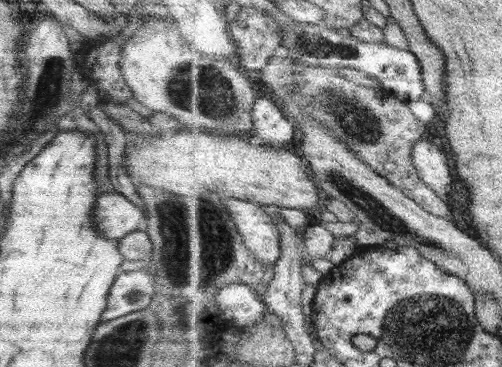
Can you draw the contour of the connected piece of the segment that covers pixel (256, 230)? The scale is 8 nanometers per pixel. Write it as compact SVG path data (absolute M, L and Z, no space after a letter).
M223 198L241 232L245 245L266 264L280 259L280 227L259 204L239 198Z

